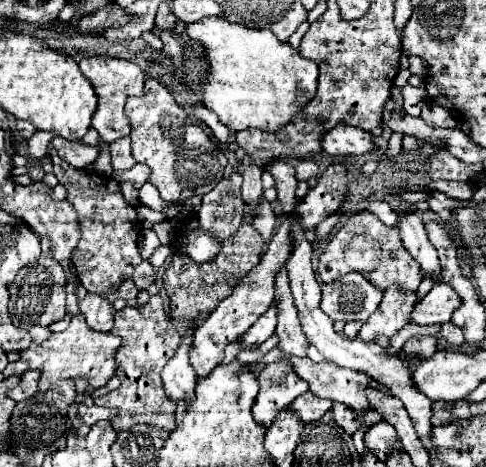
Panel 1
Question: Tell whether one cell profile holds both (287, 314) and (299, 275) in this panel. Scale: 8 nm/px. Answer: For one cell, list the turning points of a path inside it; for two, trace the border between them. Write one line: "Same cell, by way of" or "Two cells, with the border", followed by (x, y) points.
Two cells, with the border (285, 269), (288, 273), (291, 295), (294, 297), (294, 302), (296, 308), (298, 309), (299, 321), (301, 322), (303, 333), (306, 335), (309, 344)

